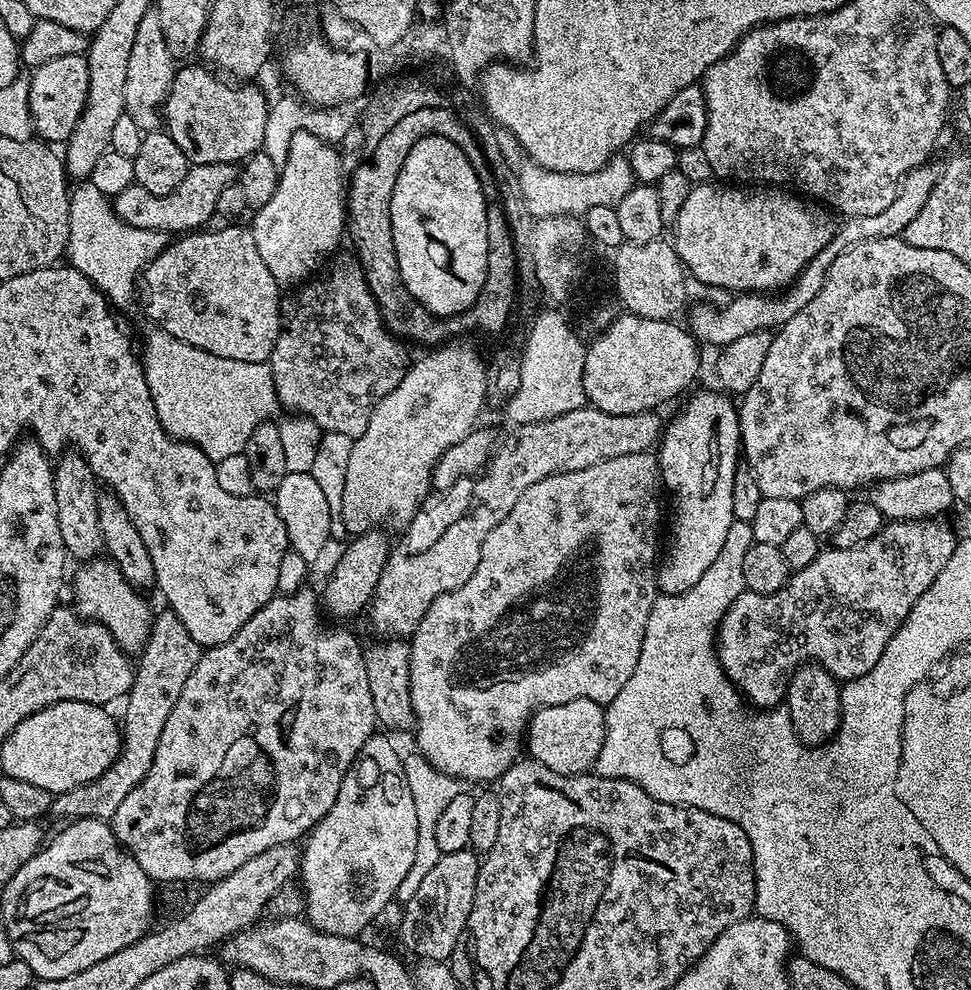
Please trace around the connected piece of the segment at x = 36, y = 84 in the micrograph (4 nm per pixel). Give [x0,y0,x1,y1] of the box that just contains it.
[28,56,88,142]

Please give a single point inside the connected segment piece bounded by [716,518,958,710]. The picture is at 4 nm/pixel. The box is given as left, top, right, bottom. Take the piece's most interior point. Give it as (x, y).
(840, 612)

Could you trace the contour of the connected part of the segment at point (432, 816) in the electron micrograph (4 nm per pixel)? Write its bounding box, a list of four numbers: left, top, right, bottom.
[396,754,466,902]

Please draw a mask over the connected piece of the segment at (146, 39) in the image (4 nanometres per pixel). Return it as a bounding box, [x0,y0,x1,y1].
[125,10,176,132]

